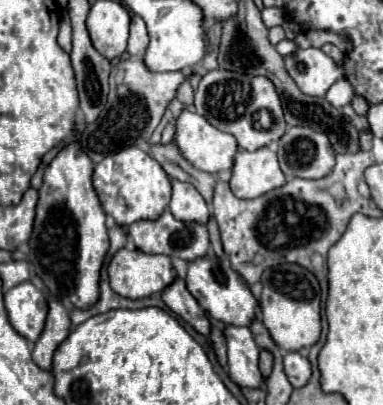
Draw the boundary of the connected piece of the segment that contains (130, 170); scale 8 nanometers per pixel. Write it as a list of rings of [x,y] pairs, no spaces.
[[[126,147],[114,155],[108,155],[94,167],[92,183],[98,193],[100,203],[104,203],[104,213],[114,217],[120,227],[128,227],[136,221],[156,221],[170,203],[172,181],[164,169],[140,147]]]

